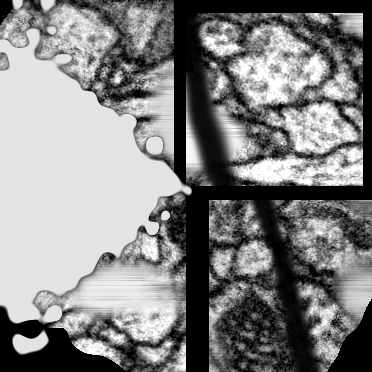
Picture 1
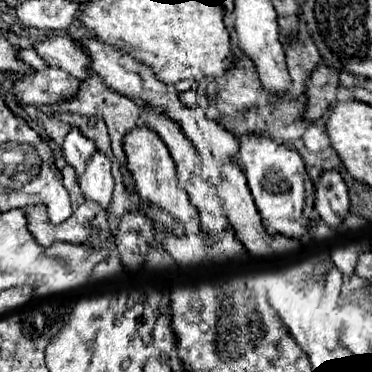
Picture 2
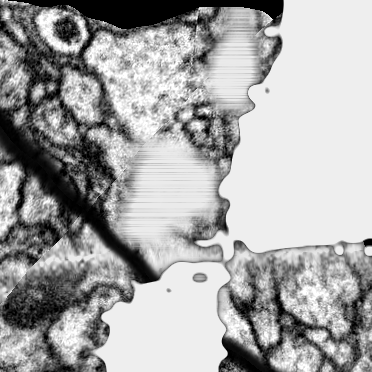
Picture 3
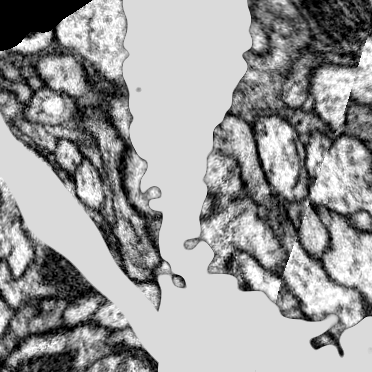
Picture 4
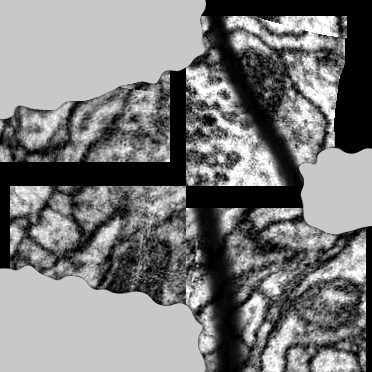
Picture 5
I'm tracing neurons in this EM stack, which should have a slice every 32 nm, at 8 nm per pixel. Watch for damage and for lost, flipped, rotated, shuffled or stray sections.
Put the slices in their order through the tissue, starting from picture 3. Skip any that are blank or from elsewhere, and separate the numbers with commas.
3, 4, 1, 2, 5

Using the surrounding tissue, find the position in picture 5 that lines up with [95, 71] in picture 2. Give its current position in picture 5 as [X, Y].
[230, 231]

